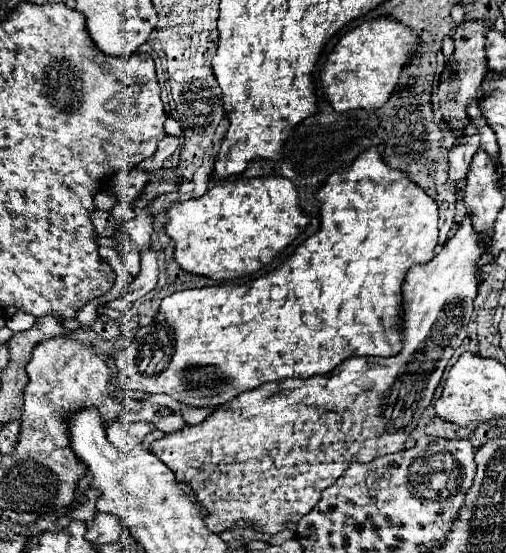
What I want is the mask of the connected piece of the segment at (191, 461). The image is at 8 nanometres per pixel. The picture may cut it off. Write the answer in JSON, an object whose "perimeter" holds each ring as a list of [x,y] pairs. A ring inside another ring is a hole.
{"perimeter":[[[469,214],[463,218],[463,222],[459,224],[457,232],[453,238],[449,238],[443,246],[443,250],[427,264],[419,264],[413,266],[407,274],[407,280],[403,284],[403,350],[397,356],[391,358],[359,358],[353,356],[345,362],[341,362],[333,372],[325,374],[325,376],[313,376],[307,380],[297,380],[297,378],[287,378],[281,382],[269,382],[265,386],[259,386],[255,390],[249,390],[245,394],[239,394],[237,398],[233,398],[231,402],[225,402],[221,406],[217,406],[211,416],[207,416],[201,424],[195,426],[185,426],[179,432],[171,432],[165,434],[161,440],[157,440],[155,444],[151,444],[151,452],[155,456],[159,456],[159,460],[163,464],[167,464],[177,482],[185,482],[193,488],[197,502],[209,510],[207,522],[209,522],[209,530],[213,530],[215,534],[221,534],[225,530],[231,530],[237,526],[239,520],[245,520],[251,528],[261,530],[263,534],[275,536],[279,532],[283,532],[283,524],[297,524],[301,520],[301,516],[305,516],[319,500],[321,500],[321,492],[325,488],[329,488],[339,476],[345,474],[345,470],[349,468],[351,462],[371,462],[379,456],[385,454],[393,454],[393,452],[401,452],[403,444],[407,440],[407,436],[417,428],[417,422],[423,414],[423,410],[431,404],[435,388],[439,386],[439,380],[443,376],[443,370],[447,366],[447,362],[451,360],[453,352],[461,346],[463,338],[465,338],[465,326],[473,314],[473,300],[477,296],[477,286],[479,286],[479,266],[481,266],[481,258],[485,256],[485,234],[477,234],[477,230],[473,228],[473,222],[469,218]]]}

